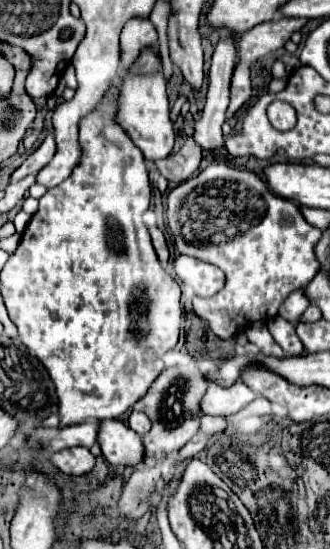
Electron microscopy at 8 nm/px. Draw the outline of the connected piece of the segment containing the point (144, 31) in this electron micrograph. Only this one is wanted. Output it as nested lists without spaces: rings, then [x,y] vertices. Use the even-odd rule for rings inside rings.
[[[132,18],[120,36],[120,46],[122,46],[122,60],[120,60],[120,72],[130,70],[138,54],[142,52],[144,46],[154,46],[158,44],[158,34],[156,28],[150,20],[142,18]]]

